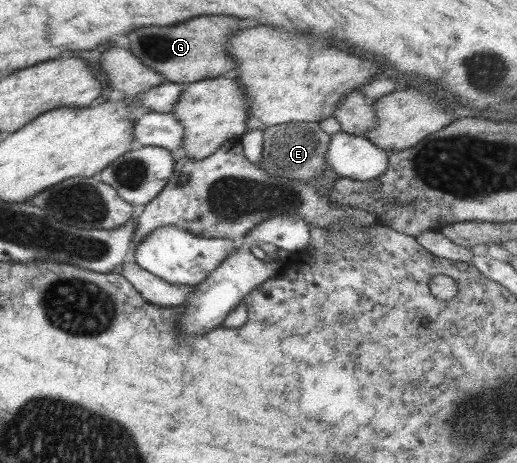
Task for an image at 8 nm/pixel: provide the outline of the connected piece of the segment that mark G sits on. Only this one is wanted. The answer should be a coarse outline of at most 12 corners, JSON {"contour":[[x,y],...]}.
{"contour":[[199,16],[147,26],[132,56],[186,85],[233,70],[235,18]]}

